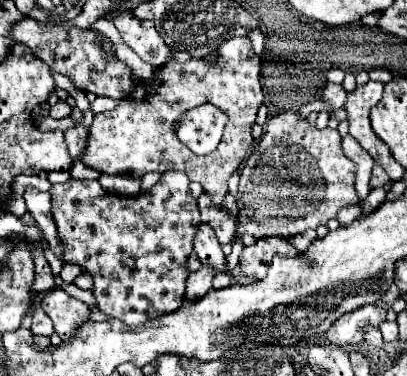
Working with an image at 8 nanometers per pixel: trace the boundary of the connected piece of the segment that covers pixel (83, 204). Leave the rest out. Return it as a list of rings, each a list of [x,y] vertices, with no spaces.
[[[166,171],[160,181],[146,193],[146,195],[138,195],[138,197],[120,197],[120,195],[112,195],[108,191],[102,189],[102,185],[98,181],[88,181],[88,179],[68,179],[66,183],[58,183],[50,187],[50,195],[52,195],[52,215],[54,221],[58,225],[58,235],[64,243],[64,263],[78,263],[82,265],[92,277],[94,277],[94,297],[96,303],[100,305],[100,309],[114,319],[120,319],[124,323],[144,323],[144,319],[154,319],[160,317],[168,311],[176,311],[182,301],[184,301],[184,283],[188,277],[188,269],[186,269],[186,257],[192,253],[192,245],[194,245],[194,237],[196,237],[196,227],[200,223],[200,211],[198,211],[198,203],[196,199],[190,195],[190,181],[184,173],[178,171]]]

